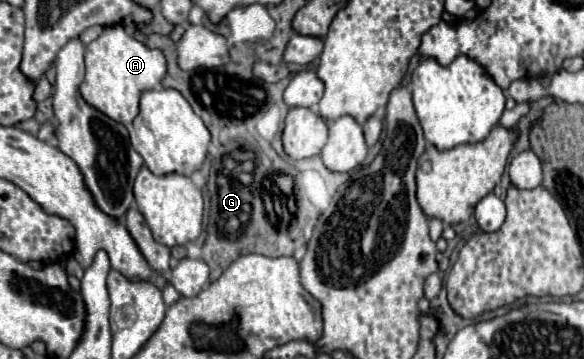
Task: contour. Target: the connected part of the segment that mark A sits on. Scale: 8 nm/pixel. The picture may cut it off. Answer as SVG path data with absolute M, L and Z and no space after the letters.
M120 24L106 26L104 32L86 46L86 76L82 80L82 98L120 124L130 124L138 114L142 90L160 88L166 76L166 58L162 50L148 48L134 36L126 34Z

